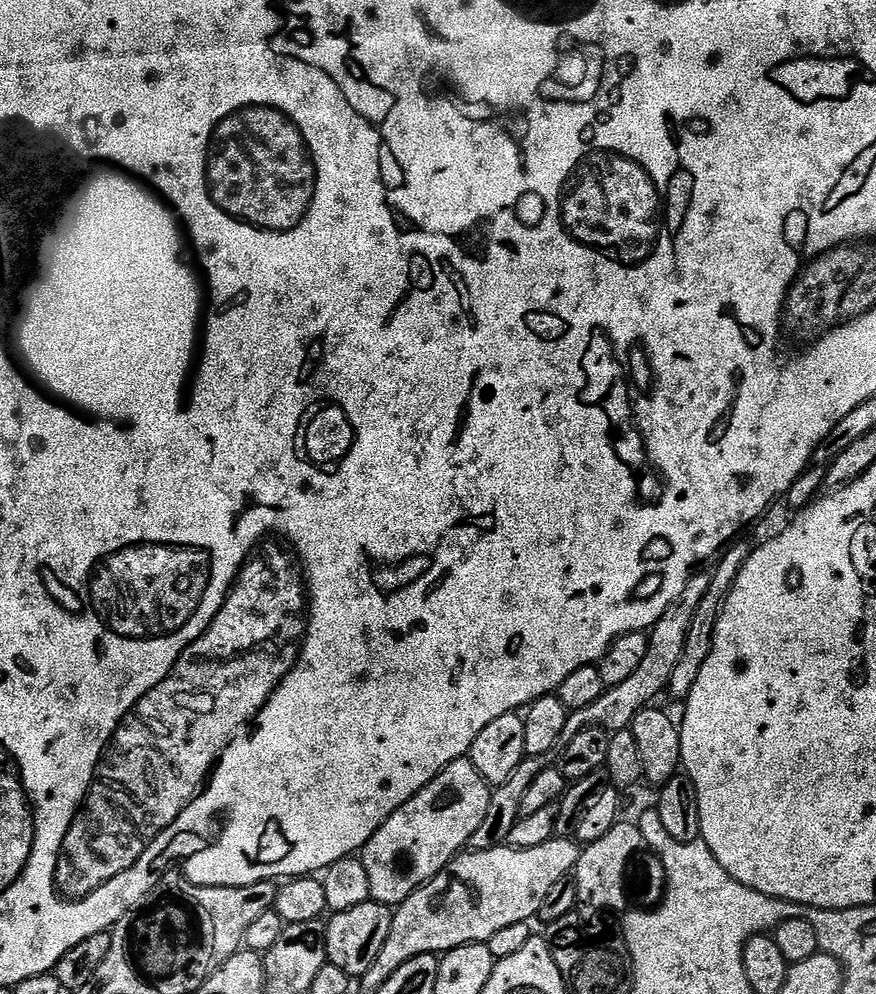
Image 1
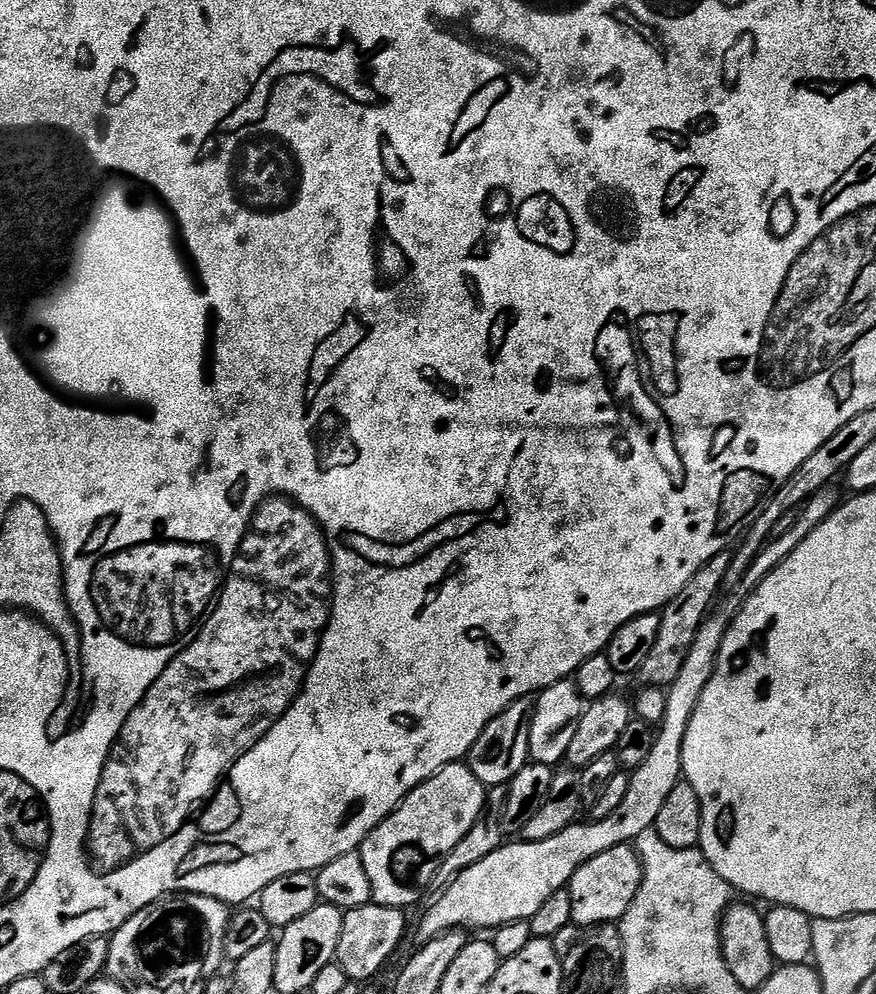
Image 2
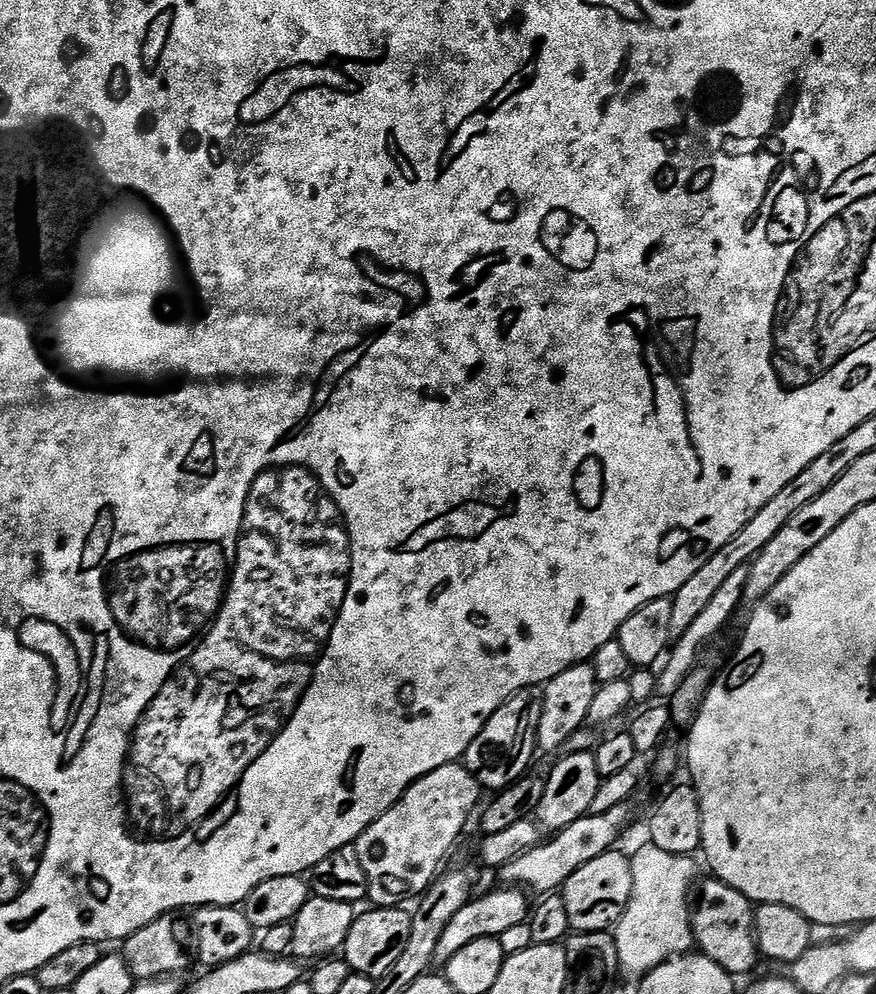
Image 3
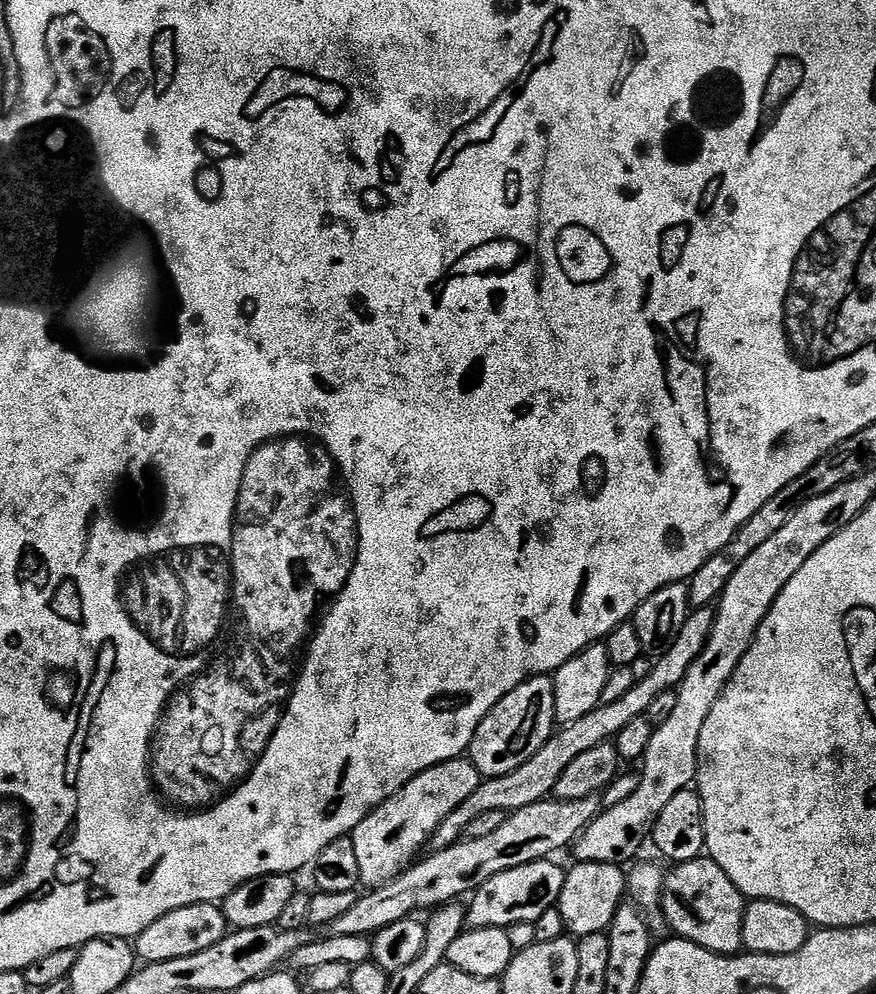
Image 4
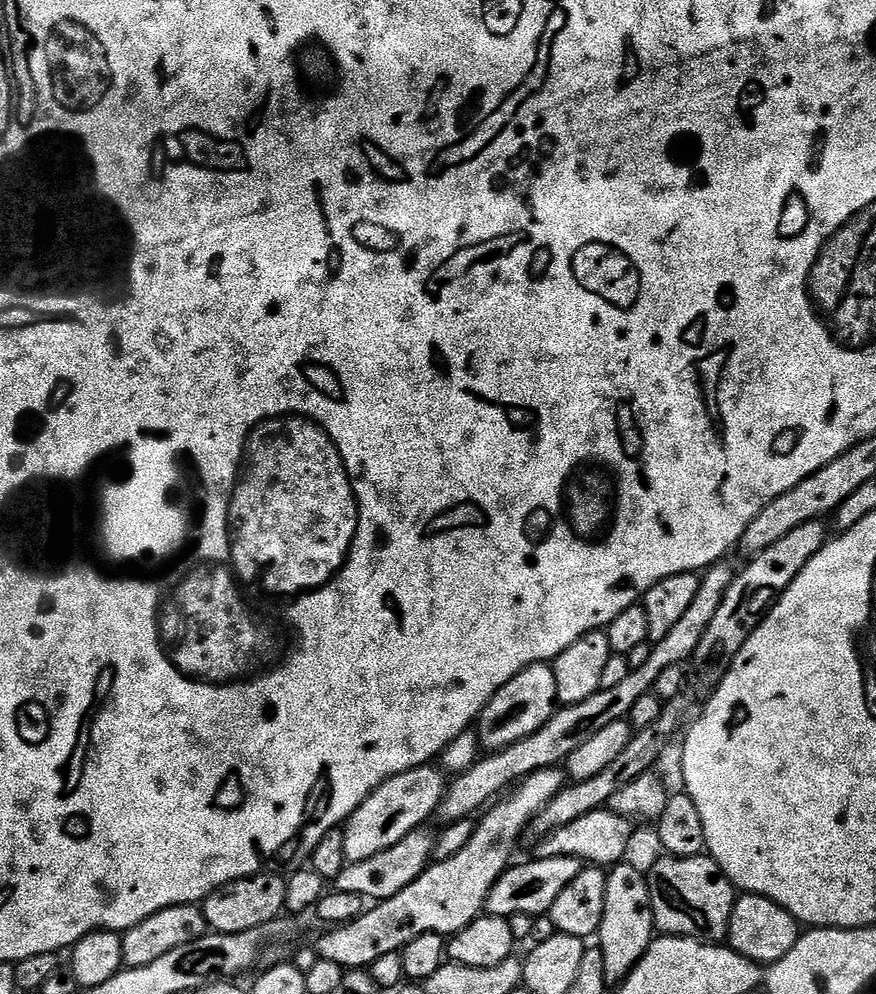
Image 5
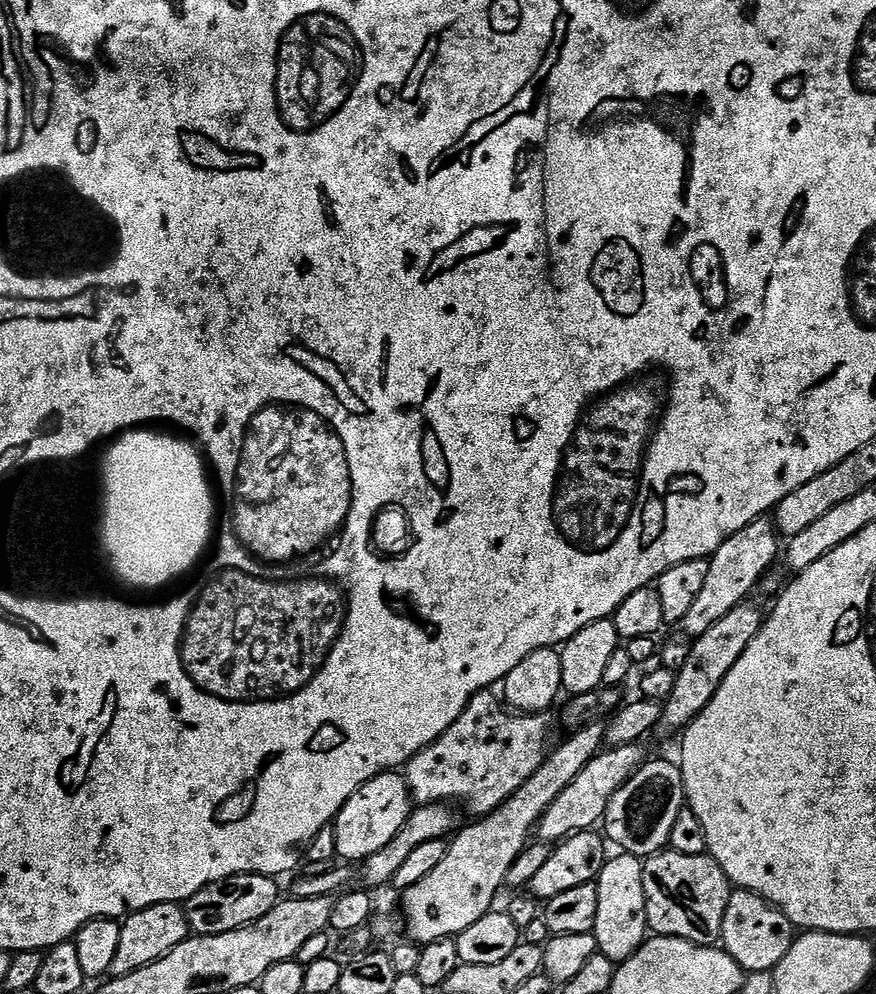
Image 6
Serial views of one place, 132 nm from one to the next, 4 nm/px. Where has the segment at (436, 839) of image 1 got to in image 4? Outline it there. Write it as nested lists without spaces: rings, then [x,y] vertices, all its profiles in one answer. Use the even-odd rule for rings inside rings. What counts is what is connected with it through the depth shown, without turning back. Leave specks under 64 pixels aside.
[[[447,760],[415,776],[401,792],[374,809],[350,834],[358,857],[361,885],[368,890],[380,888],[400,875],[425,851],[442,821],[478,790],[481,779],[471,760]]]

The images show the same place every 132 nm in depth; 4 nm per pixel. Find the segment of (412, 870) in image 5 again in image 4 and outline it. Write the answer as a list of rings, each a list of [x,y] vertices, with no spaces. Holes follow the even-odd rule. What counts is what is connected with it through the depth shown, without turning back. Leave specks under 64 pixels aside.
[[[711,607],[693,609],[683,624],[682,630],[678,632],[675,642],[653,663],[650,674],[646,674],[646,678],[637,680],[626,695],[618,698],[618,702],[601,704],[599,708],[590,710],[590,714],[578,718],[578,722],[570,722],[559,730],[553,731],[552,737],[544,743],[542,750],[538,750],[538,754],[534,754],[530,762],[522,762],[518,770],[510,770],[510,774],[481,779],[478,790],[474,790],[474,794],[470,794],[470,798],[466,798],[466,802],[462,802],[458,810],[453,810],[442,821],[442,826],[438,826],[438,830],[434,830],[430,841],[431,851],[446,850],[465,839],[466,826],[470,826],[474,818],[487,814],[489,810],[502,810],[511,814],[522,810],[522,806],[534,806],[534,802],[549,799],[556,791],[558,778],[562,778],[562,770],[566,770],[566,766],[570,766],[574,758],[586,754],[586,750],[594,750],[594,746],[615,741],[619,732],[630,722],[634,722],[634,718],[648,715],[650,705],[653,704],[654,698],[658,698],[658,694],[680,687],[682,678],[686,678],[686,671],[705,648],[714,620],[715,611]]]

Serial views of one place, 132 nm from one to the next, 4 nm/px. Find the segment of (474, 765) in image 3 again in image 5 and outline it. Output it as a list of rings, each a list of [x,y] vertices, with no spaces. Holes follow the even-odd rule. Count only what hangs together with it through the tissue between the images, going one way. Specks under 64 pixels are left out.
[[[532,664],[526,670],[522,670],[490,702],[484,707],[484,713],[478,721],[478,735],[481,749],[489,753],[501,752],[503,748],[514,746],[516,742],[522,742],[524,738],[530,738],[558,711],[558,682],[554,682],[554,670],[552,664]]]

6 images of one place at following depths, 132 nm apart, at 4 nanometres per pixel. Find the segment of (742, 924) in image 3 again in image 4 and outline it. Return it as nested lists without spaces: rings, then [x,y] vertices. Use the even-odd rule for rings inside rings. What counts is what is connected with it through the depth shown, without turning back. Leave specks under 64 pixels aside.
[[[711,858],[688,860],[684,864],[675,865],[664,877],[664,889],[660,895],[660,910],[664,913],[667,927],[673,928],[675,935],[682,940],[689,940],[698,946],[702,946],[711,952],[717,952],[723,956],[735,956],[744,947],[742,942],[742,922],[746,897],[726,878],[726,870],[718,866]]]

